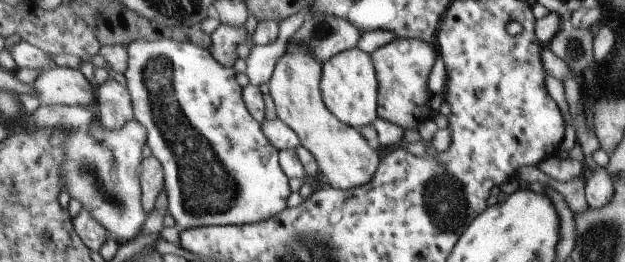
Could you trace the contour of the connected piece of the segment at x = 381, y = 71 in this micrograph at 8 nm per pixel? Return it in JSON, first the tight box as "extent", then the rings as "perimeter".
{"extent":[372,38,440,130],"perimeter":[[[396,38],[390,44],[379,48],[372,54],[376,66],[378,88],[380,92],[378,116],[403,130],[416,128],[428,119],[432,119],[430,108],[433,94],[429,91],[429,74],[435,60],[440,56],[437,46],[429,45],[418,39]]]}

